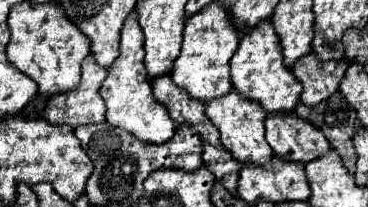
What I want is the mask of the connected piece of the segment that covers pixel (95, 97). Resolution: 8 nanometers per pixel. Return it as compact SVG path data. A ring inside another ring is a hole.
M92 55L82 63L82 79L78 89L66 91L66 95L56 95L48 101L44 109L44 119L50 125L90 125L90 123L104 123L104 103L98 93L102 81L106 79L106 69L96 67Z

